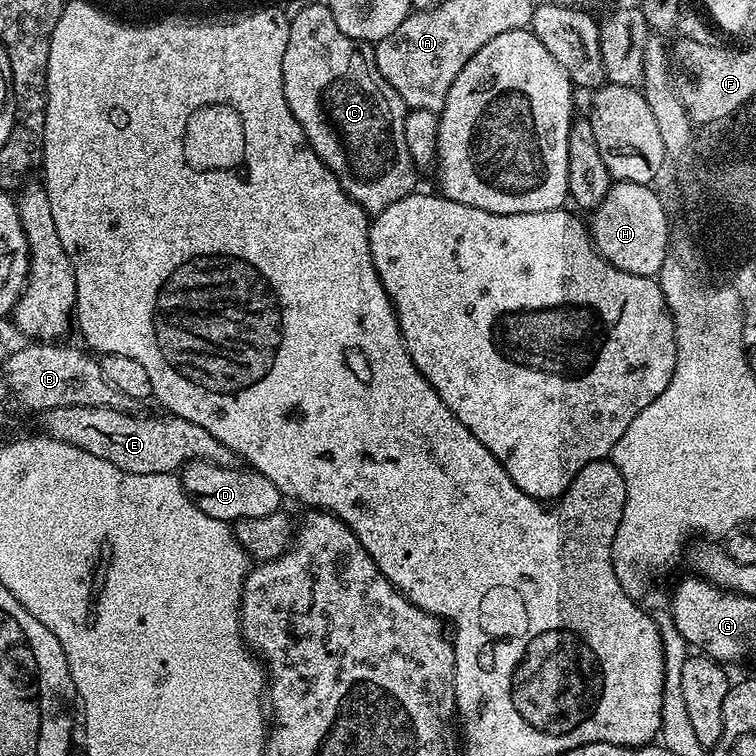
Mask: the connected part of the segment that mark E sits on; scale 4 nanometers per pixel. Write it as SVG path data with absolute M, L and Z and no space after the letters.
M66 406L50 408L43 413L43 431L53 440L61 440L70 446L78 446L78 450L86 450L86 454L94 454L94 458L106 458L106 462L114 462L118 470L126 470L130 474L176 474L189 460L205 460L223 468L231 468L238 458L214 434L202 430L194 422L186 418L178 418L171 414L160 416L136 416L132 412L119 412L113 408L91 408L90 406Z

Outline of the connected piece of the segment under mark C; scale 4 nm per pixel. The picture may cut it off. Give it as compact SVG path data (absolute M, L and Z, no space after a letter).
M327 3L308 4L305 8L297 10L296 17L293 15L289 19L288 40L284 44L284 53L282 54L282 82L284 83L284 97L290 106L290 114L294 114L294 118L298 118L298 126L302 126L308 144L318 154L318 158L322 158L324 165L338 178L344 193L354 202L358 202L358 206L362 206L365 212L375 214L386 210L386 206L398 202L398 198L406 198L411 192L417 191L418 173L410 158L410 150L406 150L404 145L404 114L406 109L402 98L394 90L394 86L390 86L390 82L386 78L382 78L376 65L375 51L365 41L350 38L346 34L342 34L342 30L338 30L338 26L334 22L334 14L330 14Z

